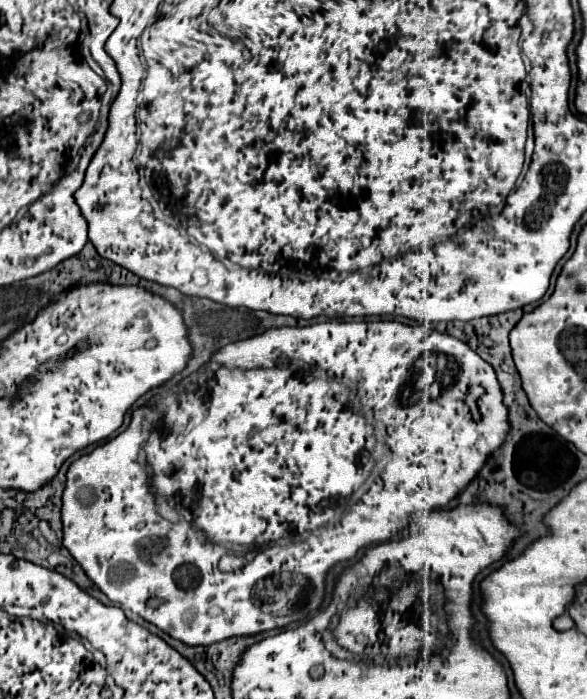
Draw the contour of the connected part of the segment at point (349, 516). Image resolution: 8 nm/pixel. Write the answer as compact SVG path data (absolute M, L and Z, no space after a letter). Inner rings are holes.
M324 321L314 323L308 327L282 327L282 329L268 329L266 333L260 333L258 337L248 337L246 341L230 343L214 357L202 365L202 369L194 371L188 379L184 379L176 389L170 391L168 399L162 399L152 413L144 419L142 407L132 413L130 425L112 437L110 441L98 445L90 453L76 459L68 473L66 473L66 489L62 499L62 531L64 531L64 545L70 551L70 555L82 565L86 575L92 579L92 583L110 599L114 604L122 608L129 620L139 623L150 631L150 625L156 625L160 631L168 633L170 637L190 645L190 647L206 647L224 639L232 637L248 637L258 635L276 627L286 627L296 621L308 619L312 613L316 613L322 605L324 591L326 591L326 573L340 561L350 561L356 557L356 551L372 545L372 543L384 543L390 541L394 535L404 531L410 523L410 519L416 513L428 513L432 509L448 505L454 497L458 497L480 473L482 465L488 457L492 457L494 451L502 447L502 441L506 441L506 433L510 433L510 421L508 421L508 409L502 401L502 389L498 385L498 379L494 377L494 367L490 363L484 363L482 357L474 355L472 349L448 335L436 331L428 321L418 325L406 325L398 321ZM314 371L322 371L324 377L312 375ZM470 385L480 385L486 389L486 395L478 399L478 411L480 417L474 417L466 405L466 397L470 391ZM146 419L150 423L150 435L146 427ZM380 429L386 433L386 443L392 449L390 463L386 465L386 471L372 483L368 495L360 497L360 501L352 501L352 491L358 491L362 487L362 477L368 479L372 473L374 463L370 461L370 449L374 449L376 435L374 431ZM92 487L96 493L94 505L82 505L78 503L78 489ZM156 497L164 497L172 509L176 509L178 517L172 521L160 517L156 513ZM228 545L236 547L256 547L262 551L256 551L256 561L248 561L238 573L222 573L218 571L218 561L222 555L228 553Z

